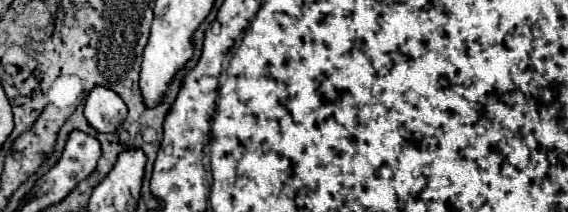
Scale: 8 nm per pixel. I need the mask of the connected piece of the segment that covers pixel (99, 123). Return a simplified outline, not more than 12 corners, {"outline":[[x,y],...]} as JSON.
{"outline":[[97,86],[85,118],[101,134],[115,132],[127,116],[125,102]]}

